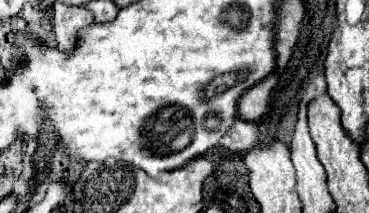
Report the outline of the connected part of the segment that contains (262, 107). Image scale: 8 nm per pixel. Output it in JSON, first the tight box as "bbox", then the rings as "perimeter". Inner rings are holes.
{"bbox":[238,74,278,122],"perimeter":[[[270,74],[260,84],[252,86],[250,90],[246,90],[240,96],[240,102],[238,102],[238,116],[242,120],[248,120],[248,122],[260,120],[266,114],[266,110],[268,110],[270,92],[276,86],[276,82],[278,82],[278,76],[276,74]]]}

